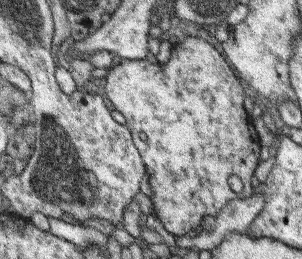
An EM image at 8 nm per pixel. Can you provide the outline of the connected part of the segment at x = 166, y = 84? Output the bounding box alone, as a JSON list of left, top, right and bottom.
[104,36,258,236]

